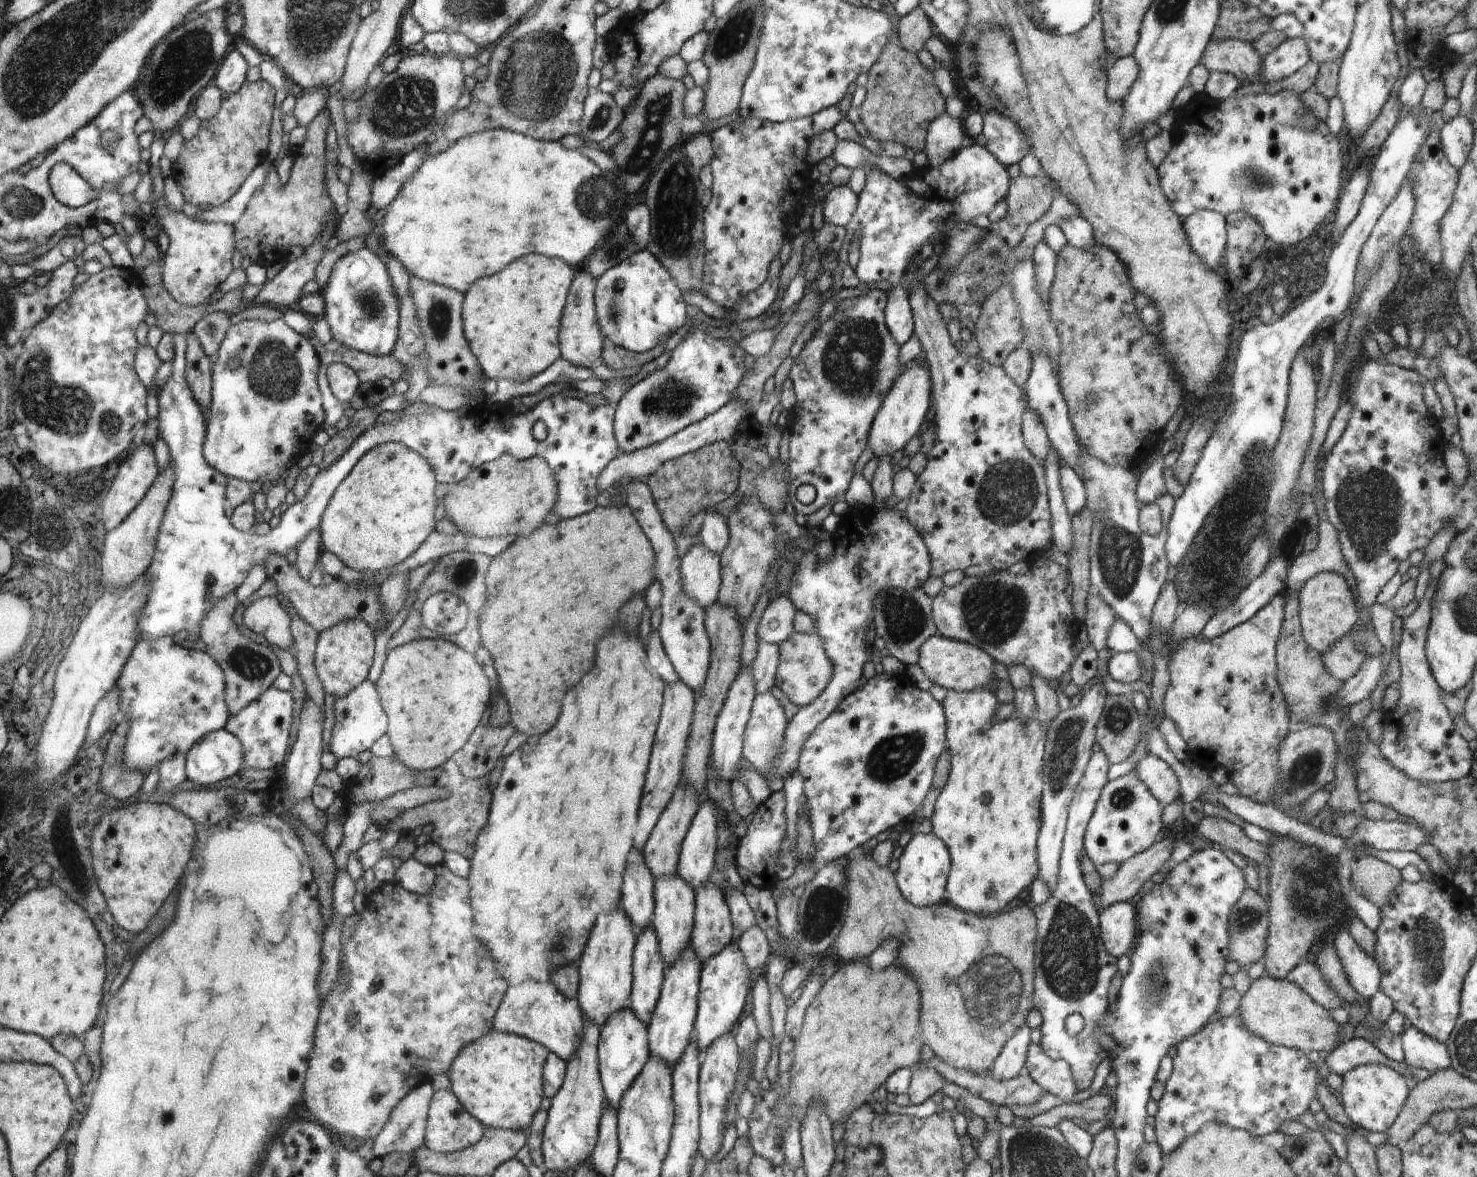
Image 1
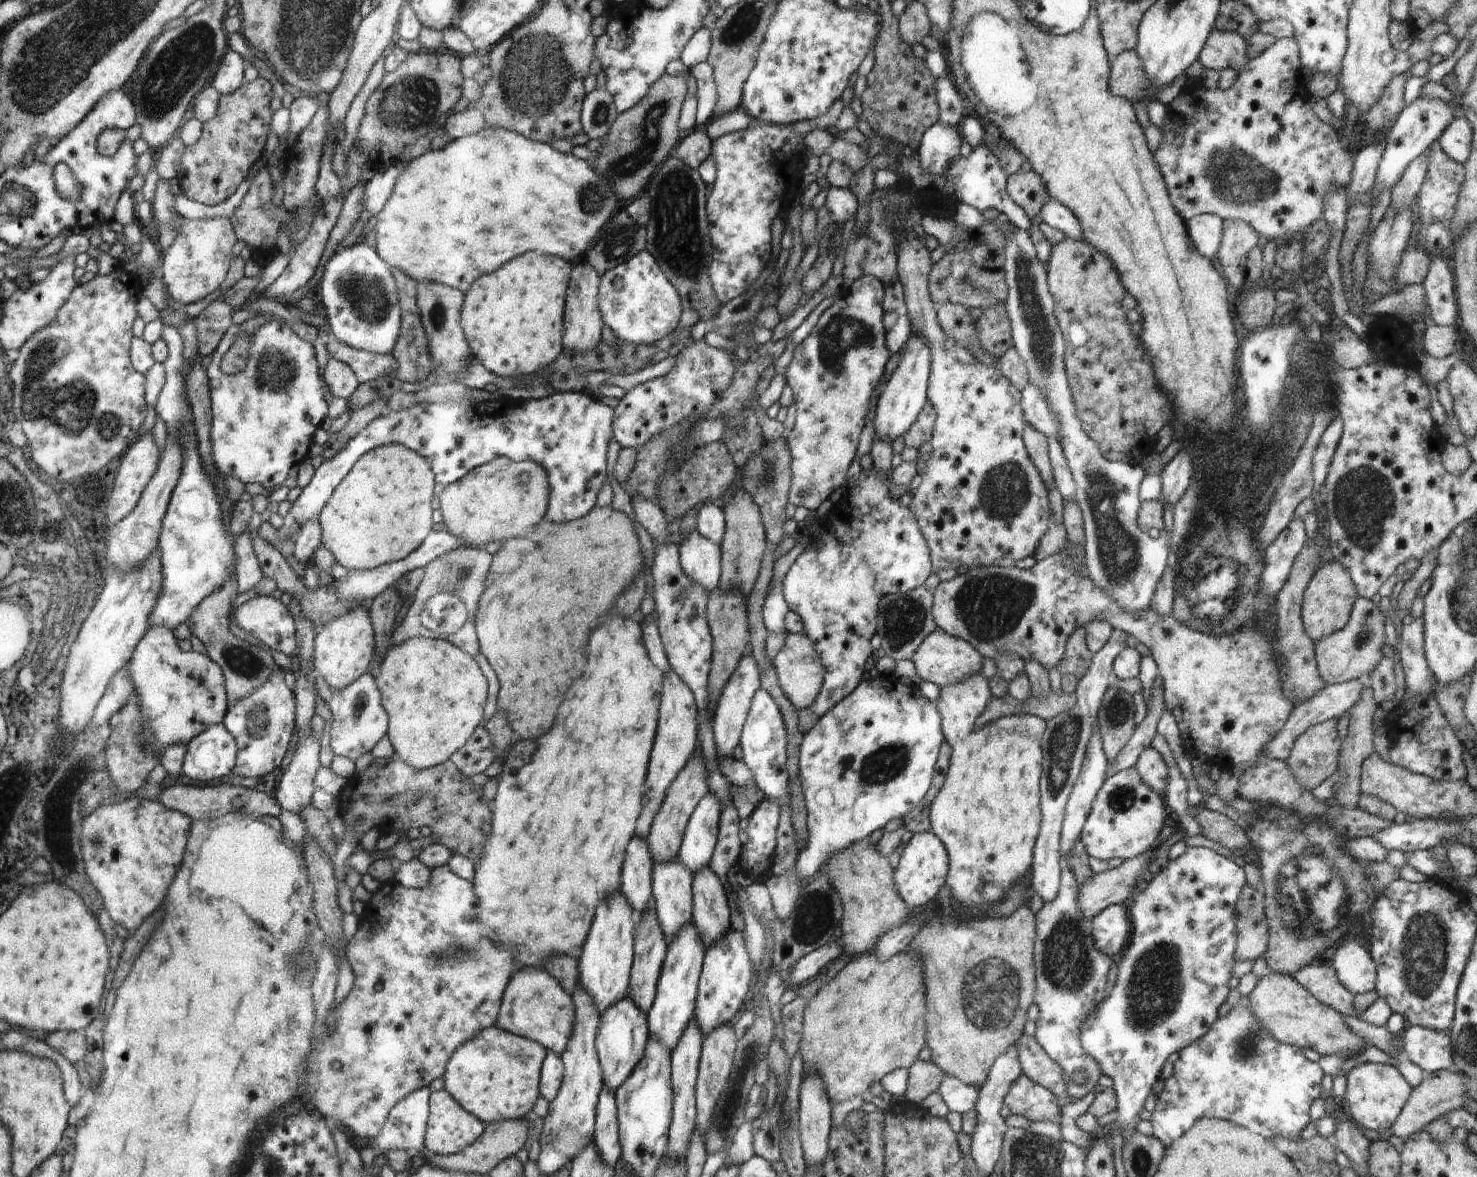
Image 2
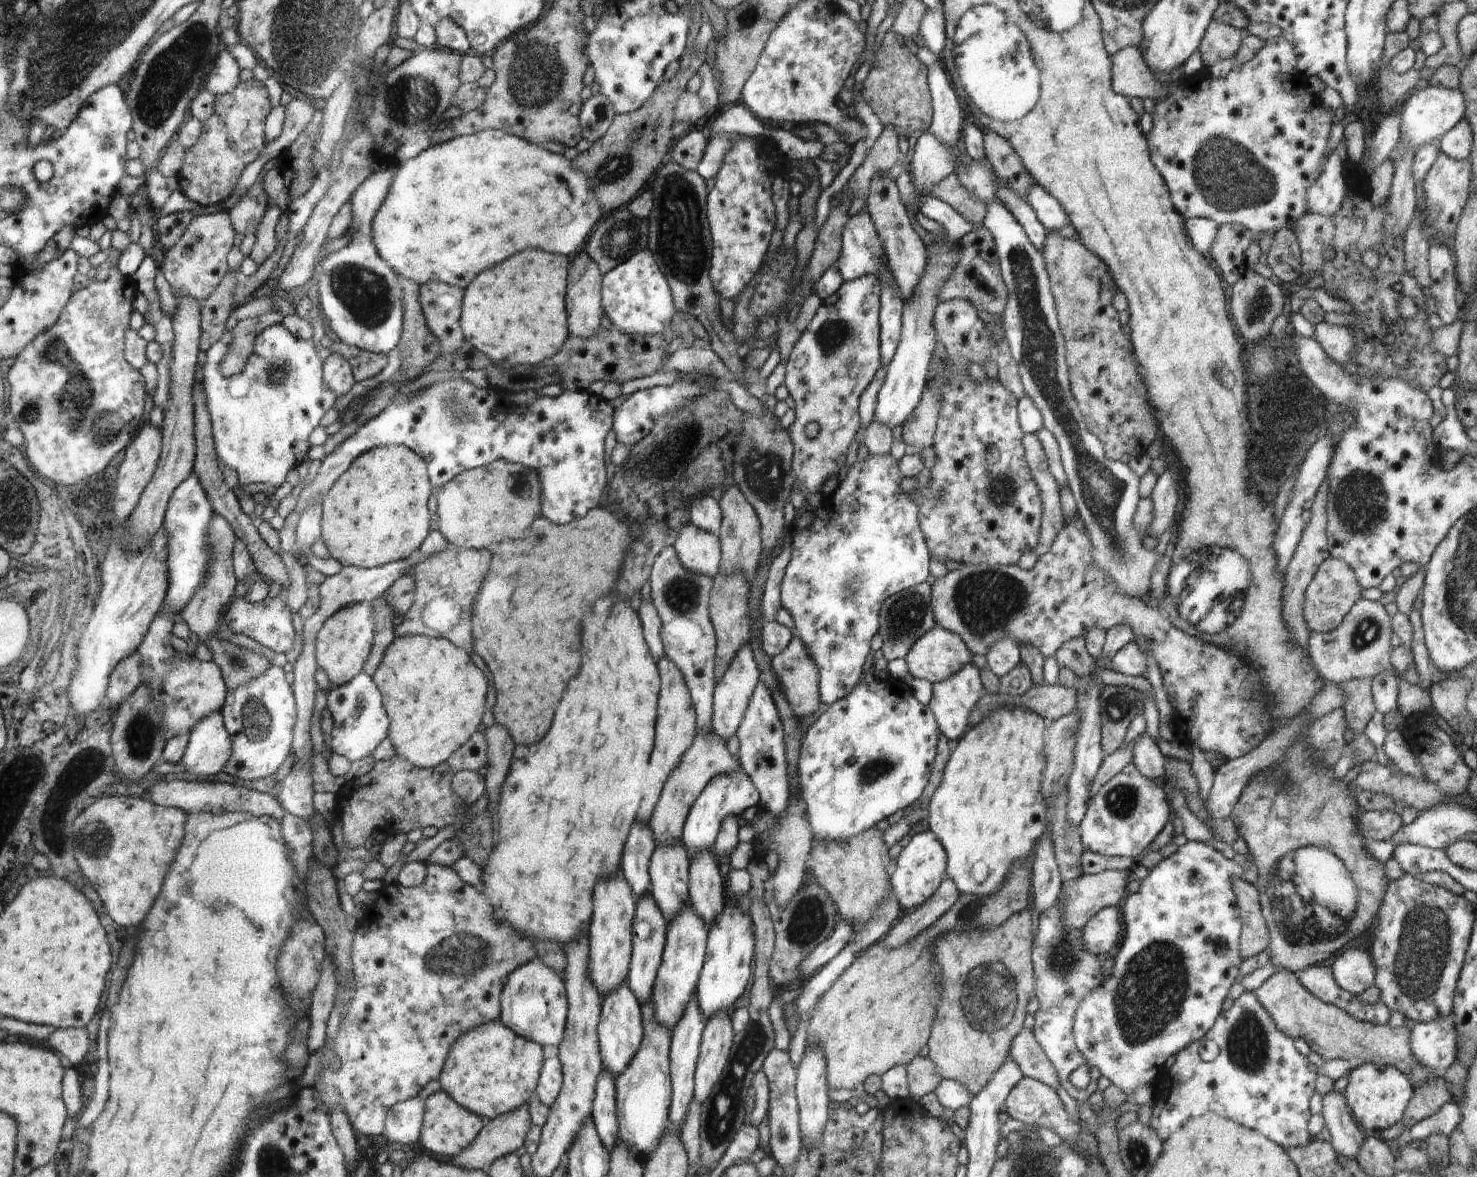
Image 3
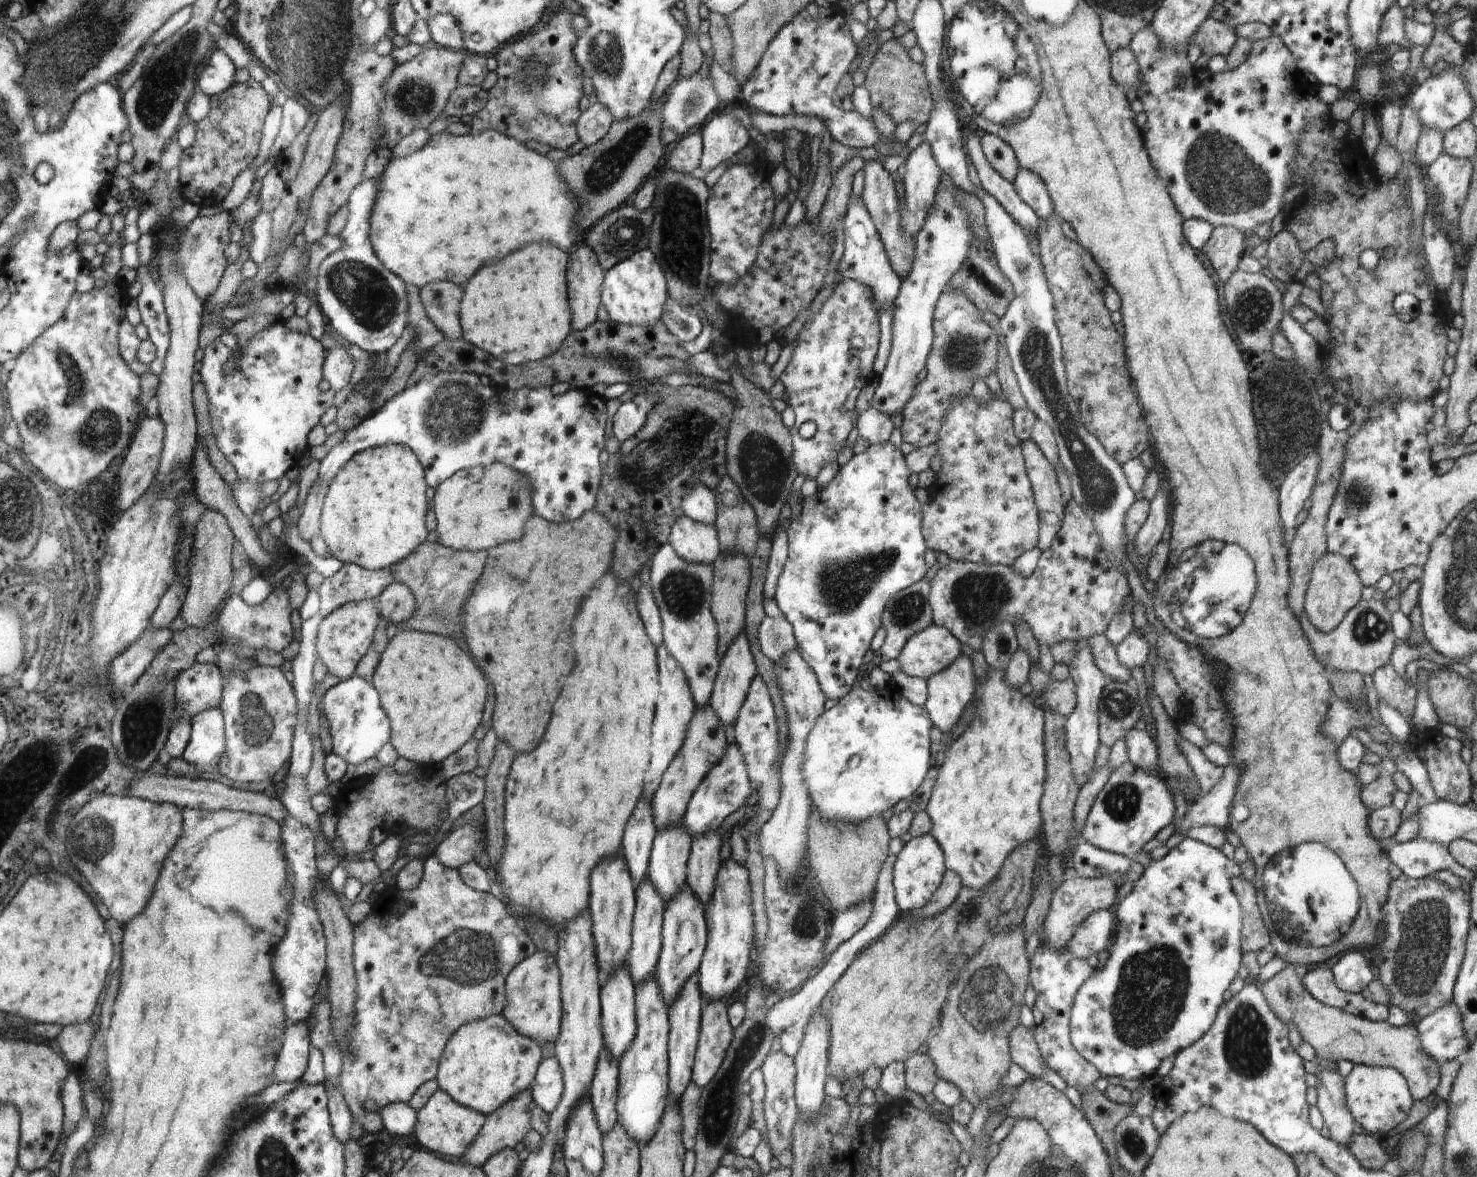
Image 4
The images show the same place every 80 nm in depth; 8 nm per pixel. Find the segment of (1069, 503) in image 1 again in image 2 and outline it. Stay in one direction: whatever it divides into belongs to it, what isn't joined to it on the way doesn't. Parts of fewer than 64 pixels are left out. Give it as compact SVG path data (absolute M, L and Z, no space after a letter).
M1048 437L1047 445L1054 486L1064 499L1075 501L1077 488L1063 455L1061 444L1057 438Z

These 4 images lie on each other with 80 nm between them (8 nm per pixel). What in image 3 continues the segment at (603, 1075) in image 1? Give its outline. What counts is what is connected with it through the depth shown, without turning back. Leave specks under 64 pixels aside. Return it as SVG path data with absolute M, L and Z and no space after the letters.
M624 982L616 990L607 992L605 997L602 997L598 1031L600 1054L604 1069L608 1069L618 1080L618 1076L623 1074L623 1070L632 1060L632 1056L636 1054L643 1035L641 1008L636 1002L635 993L632 992L627 982Z

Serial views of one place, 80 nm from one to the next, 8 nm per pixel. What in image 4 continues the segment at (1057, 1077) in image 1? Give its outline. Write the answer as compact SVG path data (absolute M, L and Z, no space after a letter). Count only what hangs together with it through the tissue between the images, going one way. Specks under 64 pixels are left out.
M1018 1024L1010 1034L1011 1060L1033 1078L1041 1078L1044 1063L1033 1031Z

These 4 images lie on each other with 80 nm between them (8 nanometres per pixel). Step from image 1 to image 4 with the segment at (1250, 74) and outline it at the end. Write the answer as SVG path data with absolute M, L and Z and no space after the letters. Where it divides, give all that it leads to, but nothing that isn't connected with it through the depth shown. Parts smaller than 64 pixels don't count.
M1206 17L1200 28L1193 34L1192 42L1202 48L1203 53L1226 56L1235 45L1237 36L1233 27L1222 21Z

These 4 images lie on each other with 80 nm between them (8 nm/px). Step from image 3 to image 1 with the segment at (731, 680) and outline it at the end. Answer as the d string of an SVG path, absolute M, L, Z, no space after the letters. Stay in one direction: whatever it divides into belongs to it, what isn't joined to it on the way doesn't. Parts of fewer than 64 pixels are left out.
M749 666L740 671L738 679L731 684L726 704L724 704L719 720L716 723L715 740L711 744L712 765L716 767L718 774L729 783L734 779L735 772L738 771L739 760L743 757L743 734L750 720L757 694L758 690L755 688L755 679Z

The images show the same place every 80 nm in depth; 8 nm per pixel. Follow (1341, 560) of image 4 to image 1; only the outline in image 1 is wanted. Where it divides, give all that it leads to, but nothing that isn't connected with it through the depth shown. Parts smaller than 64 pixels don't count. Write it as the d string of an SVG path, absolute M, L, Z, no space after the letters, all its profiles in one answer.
M1321 572L1309 578L1299 590L1299 619L1304 640L1320 654L1327 651L1332 643L1341 636L1347 635L1358 620L1358 606L1353 587L1342 574L1333 572Z

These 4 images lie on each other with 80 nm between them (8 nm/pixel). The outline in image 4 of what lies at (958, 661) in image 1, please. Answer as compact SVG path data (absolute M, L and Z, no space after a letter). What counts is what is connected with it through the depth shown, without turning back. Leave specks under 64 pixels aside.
M930 624L907 640L896 659L908 676L928 680L962 655L960 644L949 629Z

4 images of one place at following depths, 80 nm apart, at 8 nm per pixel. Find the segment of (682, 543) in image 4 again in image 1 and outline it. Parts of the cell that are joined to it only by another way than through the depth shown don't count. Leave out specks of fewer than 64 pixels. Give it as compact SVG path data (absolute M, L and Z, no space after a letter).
M701 541L681 556L683 589L705 610L719 598L722 584L722 560Z

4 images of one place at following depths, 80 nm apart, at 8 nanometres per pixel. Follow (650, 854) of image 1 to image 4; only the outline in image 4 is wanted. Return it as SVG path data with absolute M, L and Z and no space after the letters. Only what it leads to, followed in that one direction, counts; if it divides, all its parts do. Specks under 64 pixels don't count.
M711 704L695 708L692 720L686 729L682 748L668 765L654 796L651 798L653 819L657 830L682 822L690 797L694 794L700 781L710 772L710 769L717 765L725 748L726 736L722 732L719 716Z

